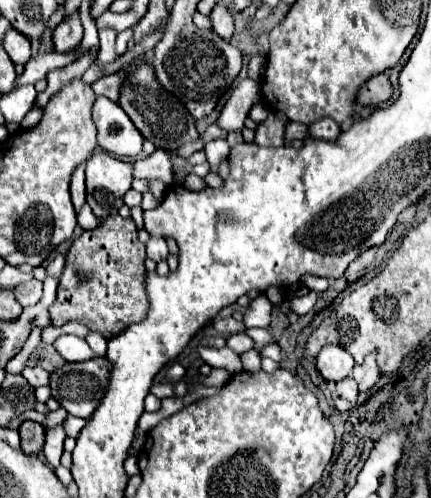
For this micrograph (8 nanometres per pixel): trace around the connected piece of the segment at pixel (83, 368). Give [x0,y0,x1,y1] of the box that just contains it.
[50,358,112,418]

